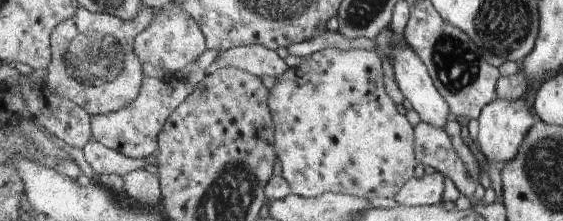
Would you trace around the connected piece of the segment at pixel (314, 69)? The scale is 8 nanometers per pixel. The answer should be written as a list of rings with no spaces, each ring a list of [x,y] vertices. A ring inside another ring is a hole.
[[[327,48],[316,51],[311,55],[306,55],[303,63],[285,69],[281,75],[275,78],[275,85],[269,89],[269,107],[276,121],[276,149],[277,157],[281,159],[283,176],[292,189],[293,194],[304,198],[317,197],[321,194],[335,193],[346,194],[347,196],[364,197],[394,197],[399,194],[401,189],[407,185],[409,179],[413,177],[413,169],[417,167],[415,156],[413,155],[413,127],[407,121],[405,115],[401,115],[395,107],[395,103],[385,95],[383,85],[383,65],[381,58],[375,51],[361,49],[340,50]]]

